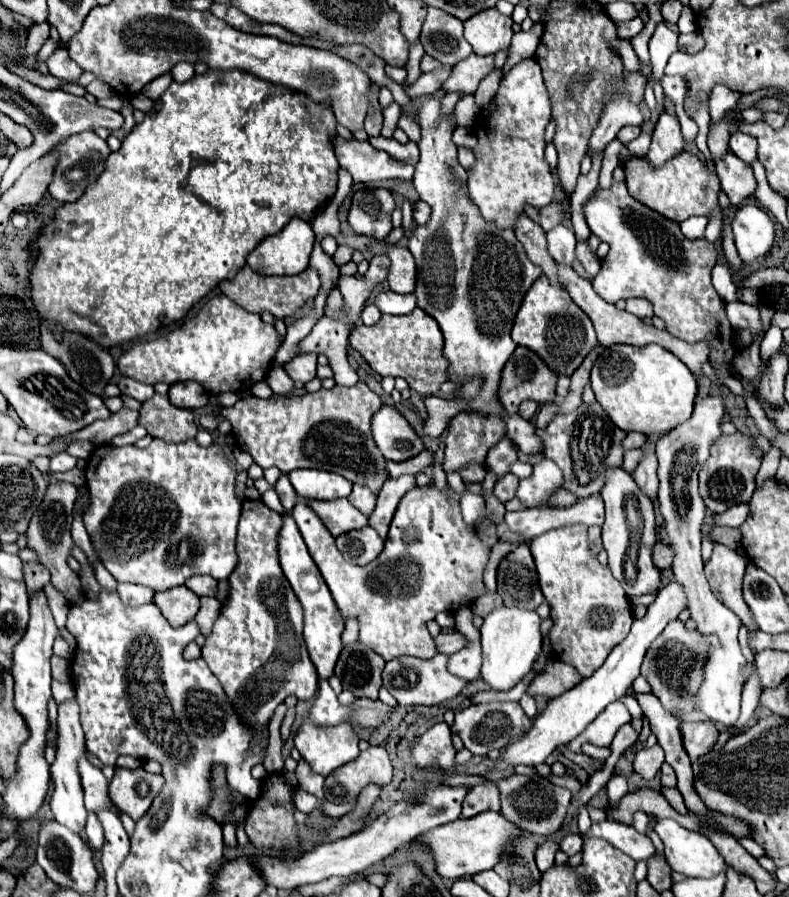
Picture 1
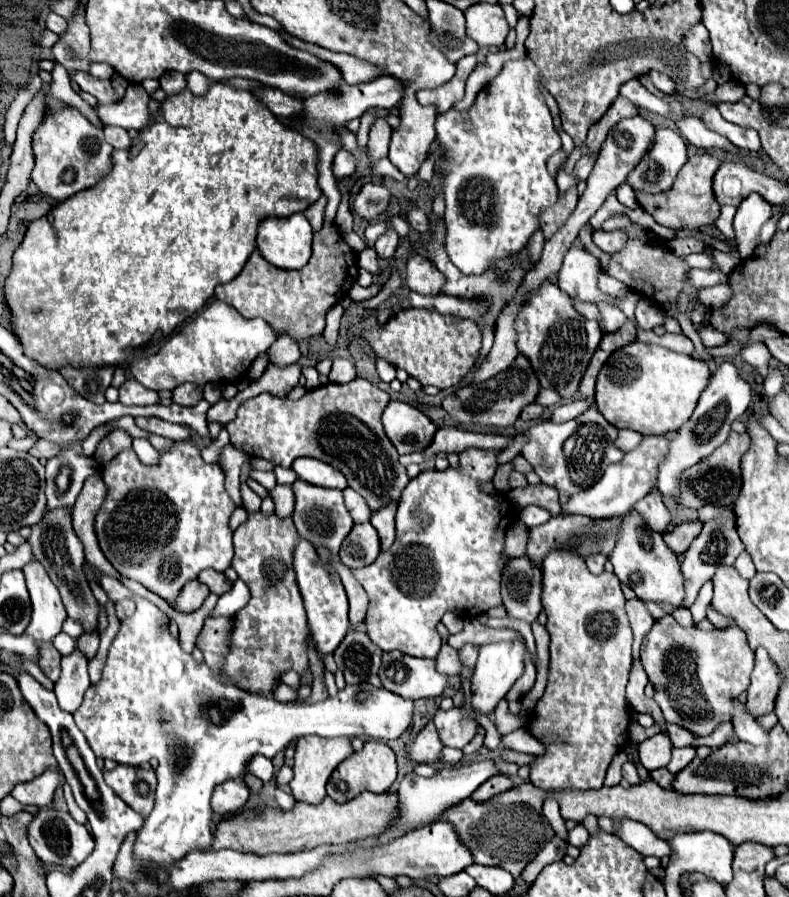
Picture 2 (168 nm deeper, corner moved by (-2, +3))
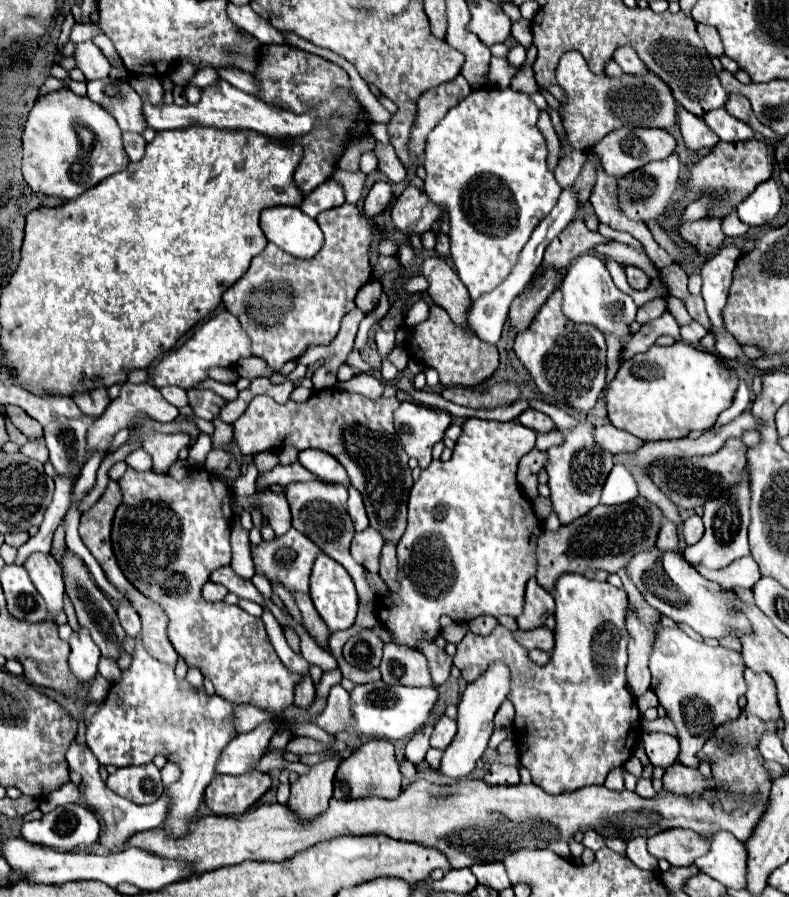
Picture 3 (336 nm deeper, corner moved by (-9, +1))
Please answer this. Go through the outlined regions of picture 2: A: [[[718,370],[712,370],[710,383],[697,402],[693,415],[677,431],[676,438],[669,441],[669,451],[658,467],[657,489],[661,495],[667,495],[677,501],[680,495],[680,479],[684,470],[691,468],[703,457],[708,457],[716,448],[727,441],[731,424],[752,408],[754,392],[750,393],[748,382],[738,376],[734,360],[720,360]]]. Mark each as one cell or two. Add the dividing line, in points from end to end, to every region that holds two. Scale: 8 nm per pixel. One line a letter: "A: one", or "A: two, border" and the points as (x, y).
A: one

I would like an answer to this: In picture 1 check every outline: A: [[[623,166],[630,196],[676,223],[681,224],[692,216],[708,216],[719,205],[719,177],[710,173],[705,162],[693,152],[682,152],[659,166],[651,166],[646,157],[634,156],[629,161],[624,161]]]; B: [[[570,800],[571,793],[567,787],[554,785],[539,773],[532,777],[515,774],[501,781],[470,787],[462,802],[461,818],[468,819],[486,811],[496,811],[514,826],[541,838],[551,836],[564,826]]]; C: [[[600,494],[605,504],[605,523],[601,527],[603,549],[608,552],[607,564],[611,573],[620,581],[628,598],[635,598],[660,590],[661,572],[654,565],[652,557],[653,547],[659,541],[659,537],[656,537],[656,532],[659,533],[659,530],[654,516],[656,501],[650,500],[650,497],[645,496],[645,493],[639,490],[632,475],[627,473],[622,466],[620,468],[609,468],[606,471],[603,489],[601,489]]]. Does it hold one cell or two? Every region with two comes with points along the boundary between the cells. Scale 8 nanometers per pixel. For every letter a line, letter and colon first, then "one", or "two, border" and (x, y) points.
A: one
B: two, border (493, 782), (498, 790), (499, 811)
C: one

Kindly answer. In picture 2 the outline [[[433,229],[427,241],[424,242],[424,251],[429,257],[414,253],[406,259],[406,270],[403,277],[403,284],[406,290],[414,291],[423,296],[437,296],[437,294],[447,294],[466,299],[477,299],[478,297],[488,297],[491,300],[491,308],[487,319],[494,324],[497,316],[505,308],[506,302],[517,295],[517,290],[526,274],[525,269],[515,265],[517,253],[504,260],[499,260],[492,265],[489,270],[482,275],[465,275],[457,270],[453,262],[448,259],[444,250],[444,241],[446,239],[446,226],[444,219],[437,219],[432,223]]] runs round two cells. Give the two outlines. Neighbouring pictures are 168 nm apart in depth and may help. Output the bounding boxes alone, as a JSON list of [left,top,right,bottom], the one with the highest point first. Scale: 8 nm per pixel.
[[424,219,526,324],[403,253,445,296]]

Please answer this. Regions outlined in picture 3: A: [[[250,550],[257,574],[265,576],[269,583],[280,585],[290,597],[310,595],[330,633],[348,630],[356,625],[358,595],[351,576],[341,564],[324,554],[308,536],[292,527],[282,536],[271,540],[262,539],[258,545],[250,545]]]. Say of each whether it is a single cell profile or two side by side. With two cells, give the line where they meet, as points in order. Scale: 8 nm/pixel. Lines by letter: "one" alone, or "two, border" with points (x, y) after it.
A: two, border (322, 551), (314, 558), (311, 565), (309, 574), (310, 594)

